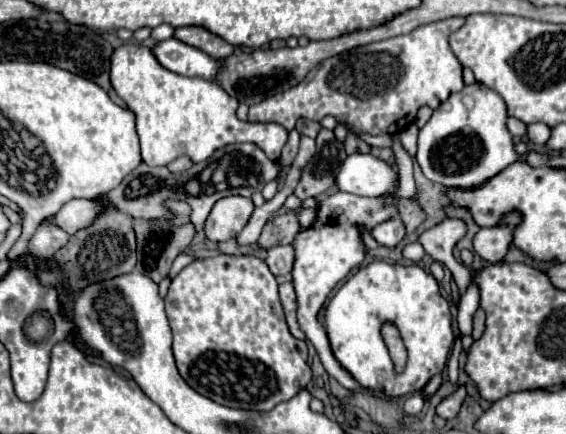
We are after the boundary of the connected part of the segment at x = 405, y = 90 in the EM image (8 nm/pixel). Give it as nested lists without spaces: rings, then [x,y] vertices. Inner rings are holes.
[[[450,17],[426,23],[406,35],[368,43],[324,59],[306,75],[304,83],[252,105],[248,121],[274,121],[292,131],[300,117],[320,121],[332,115],[352,133],[398,133],[414,123],[416,111],[422,105],[436,109],[452,93],[464,89],[462,65],[448,45],[448,37],[458,31],[464,21],[464,17]]]

